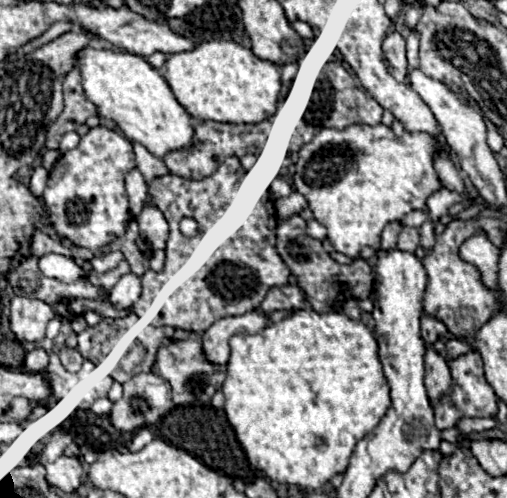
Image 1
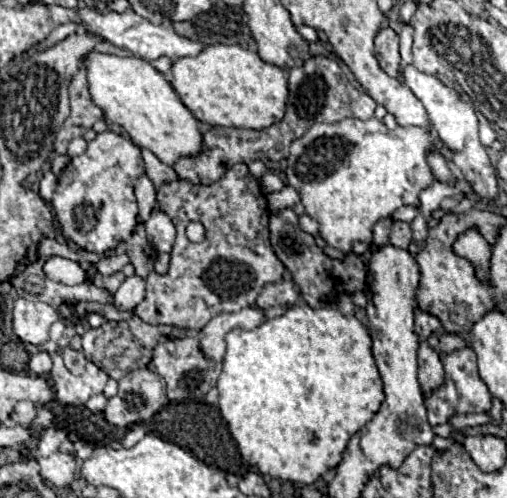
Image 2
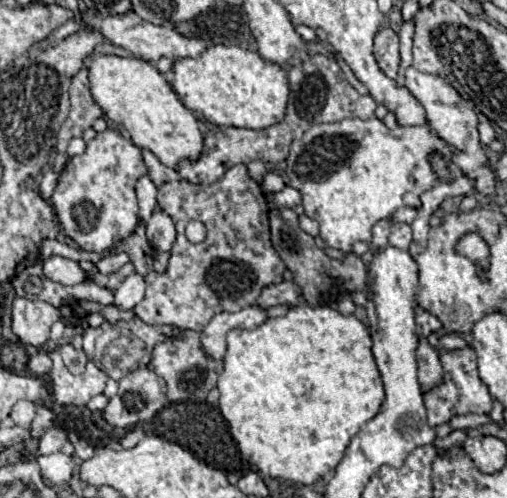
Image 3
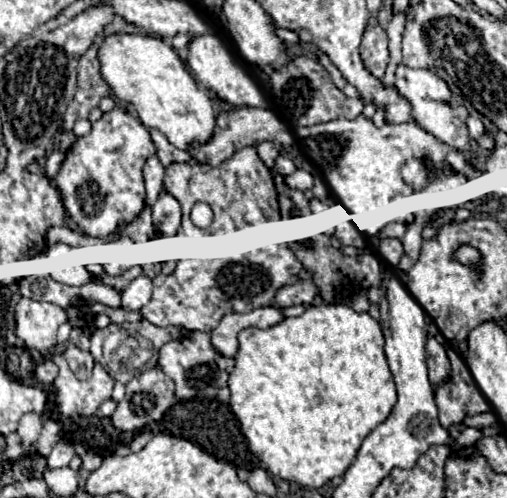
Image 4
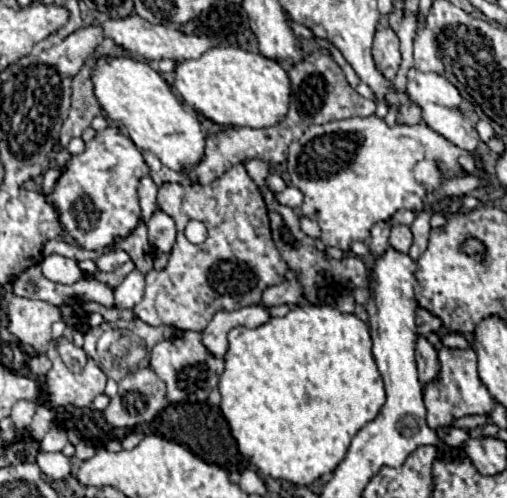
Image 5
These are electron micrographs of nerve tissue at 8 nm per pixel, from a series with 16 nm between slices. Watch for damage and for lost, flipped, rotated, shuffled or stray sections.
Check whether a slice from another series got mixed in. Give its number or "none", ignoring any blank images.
none

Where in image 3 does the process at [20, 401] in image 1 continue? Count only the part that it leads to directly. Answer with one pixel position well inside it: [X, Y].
[23, 413]

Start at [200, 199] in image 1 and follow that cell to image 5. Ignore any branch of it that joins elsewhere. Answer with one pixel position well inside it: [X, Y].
[239, 261]

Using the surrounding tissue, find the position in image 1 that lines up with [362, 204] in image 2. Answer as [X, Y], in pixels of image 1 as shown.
[370, 210]

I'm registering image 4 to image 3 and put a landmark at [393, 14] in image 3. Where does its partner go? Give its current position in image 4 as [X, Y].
[382, 11]

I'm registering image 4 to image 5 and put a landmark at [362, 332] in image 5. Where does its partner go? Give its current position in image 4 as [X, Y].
[375, 331]

